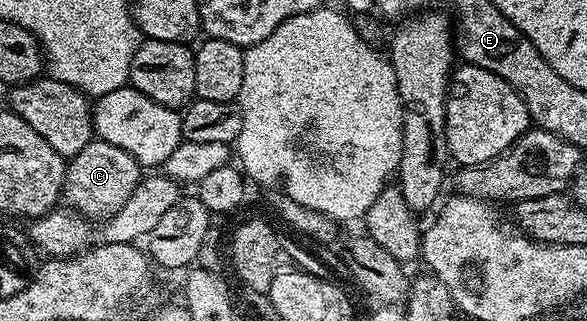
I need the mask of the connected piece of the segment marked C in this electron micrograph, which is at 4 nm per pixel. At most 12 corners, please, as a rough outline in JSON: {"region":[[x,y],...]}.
{"region":[[95,138],[66,164],[62,195],[105,221],[132,197],[140,168]]}

